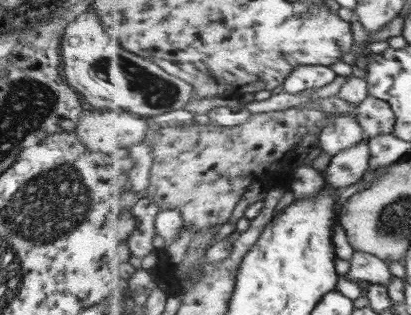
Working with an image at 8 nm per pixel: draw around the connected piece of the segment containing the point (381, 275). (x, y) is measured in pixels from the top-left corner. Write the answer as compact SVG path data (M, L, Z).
M356 252L351 261L351 269L346 279L352 282L365 280L370 283L381 285L392 282L392 272L388 268L388 263L369 252Z

